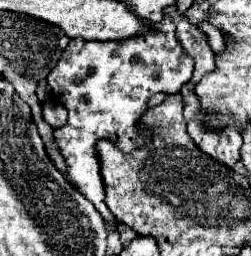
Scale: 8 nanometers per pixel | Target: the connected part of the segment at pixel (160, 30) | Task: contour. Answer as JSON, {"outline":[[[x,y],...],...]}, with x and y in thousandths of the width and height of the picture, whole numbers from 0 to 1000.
{"outline":[[[649,66],[618,105],[618,121],[522,145],[514,160],[331,160],[299,145],[187,301],[211,379],[275,441],[267,480],[211,512],[235,598],[259,613],[251,691],[378,801],[418,863],[458,879],[466,855],[418,801],[386,559],[402,543],[458,543],[498,566],[498,590],[522,590],[594,551],[602,512],[562,496],[594,387],[625,363],[713,363],[769,285],[769,230],[713,176],[681,66]]]}

